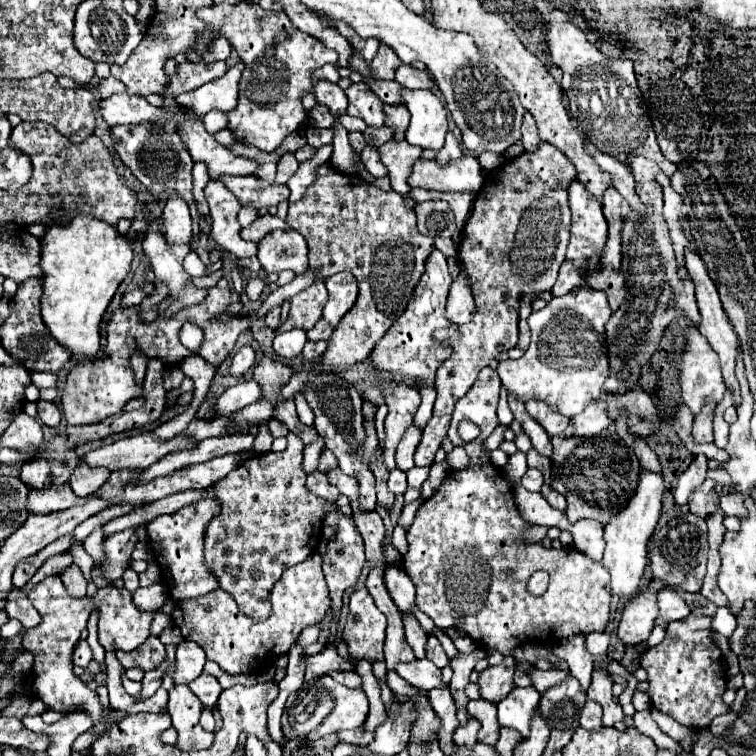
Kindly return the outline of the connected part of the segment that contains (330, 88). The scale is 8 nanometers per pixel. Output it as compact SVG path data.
M323 80L323 82L317 84L317 92L315 94L317 94L317 102L329 106L333 116L343 114L347 110L347 96L337 84L331 84L331 82Z

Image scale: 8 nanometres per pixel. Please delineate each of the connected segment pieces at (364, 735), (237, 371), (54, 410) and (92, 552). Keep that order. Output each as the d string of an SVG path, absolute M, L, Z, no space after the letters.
M357 728L357 730L341 730L339 732L339 740L347 742L347 744L355 744L355 746L367 746L369 742L373 742L373 734Z
M243 346L241 350L237 350L233 354L233 360L231 360L231 376L237 376L241 378L251 366L255 364L255 350L251 346Z
M39 400L37 406L39 406L39 418L43 420L43 424L53 426L53 428L59 426L59 422L61 422L61 414L59 414L59 408L57 408L53 402Z
M97 526L97 528L95 528L95 530L85 538L85 542L83 542L87 554L89 554L93 560L99 558L99 556L103 554L101 542L103 542L103 526Z

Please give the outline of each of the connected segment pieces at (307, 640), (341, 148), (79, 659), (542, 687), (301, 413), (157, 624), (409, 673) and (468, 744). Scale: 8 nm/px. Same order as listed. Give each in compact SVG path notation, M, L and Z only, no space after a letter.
M319 623L309 625L305 629L302 630L296 643L302 648L305 648L306 646L317 641L319 637L319 632L320 632Z
M335 122L335 136L333 136L333 156L331 156L331 164L343 172L343 174L359 174L359 154L351 148L349 140L347 140L347 130Z
M81 640L73 652L73 664L81 666L81 668L87 668L87 664L93 660L93 654L91 654L91 648L85 640Z
M531 668L529 670L529 678L533 680L533 686L539 690L539 692L545 692L553 686L559 686L561 682L567 680L567 672L561 672L561 670L555 670L555 668L549 668L549 670L537 670L537 668Z
M297 394L295 404L297 404L297 416L301 418L301 422L303 422L305 426L313 426L313 418L315 418L315 414L313 414L313 410L309 408L307 400L303 398L303 394Z
M161 611L157 612L152 622L151 634L159 635L170 623L170 616L165 615Z
M415 660L409 664L397 666L397 674L403 676L409 684L413 684L419 690L433 690L433 688L443 688L443 678L441 678L441 668L437 668L431 660Z
M469 718L469 722L461 728L455 730L453 740L457 746L465 746L465 748L473 748L477 744L477 732L479 732L479 722L475 718Z

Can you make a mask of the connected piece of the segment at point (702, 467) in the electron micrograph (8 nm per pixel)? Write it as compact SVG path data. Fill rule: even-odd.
M697 454L697 456L693 458L691 466L679 476L679 484L677 484L675 492L673 492L675 502L677 502L679 506L687 506L687 504L689 504L691 492L693 492L699 484L703 484L703 480L705 480L705 472L707 472L707 458L705 458L703 454Z

